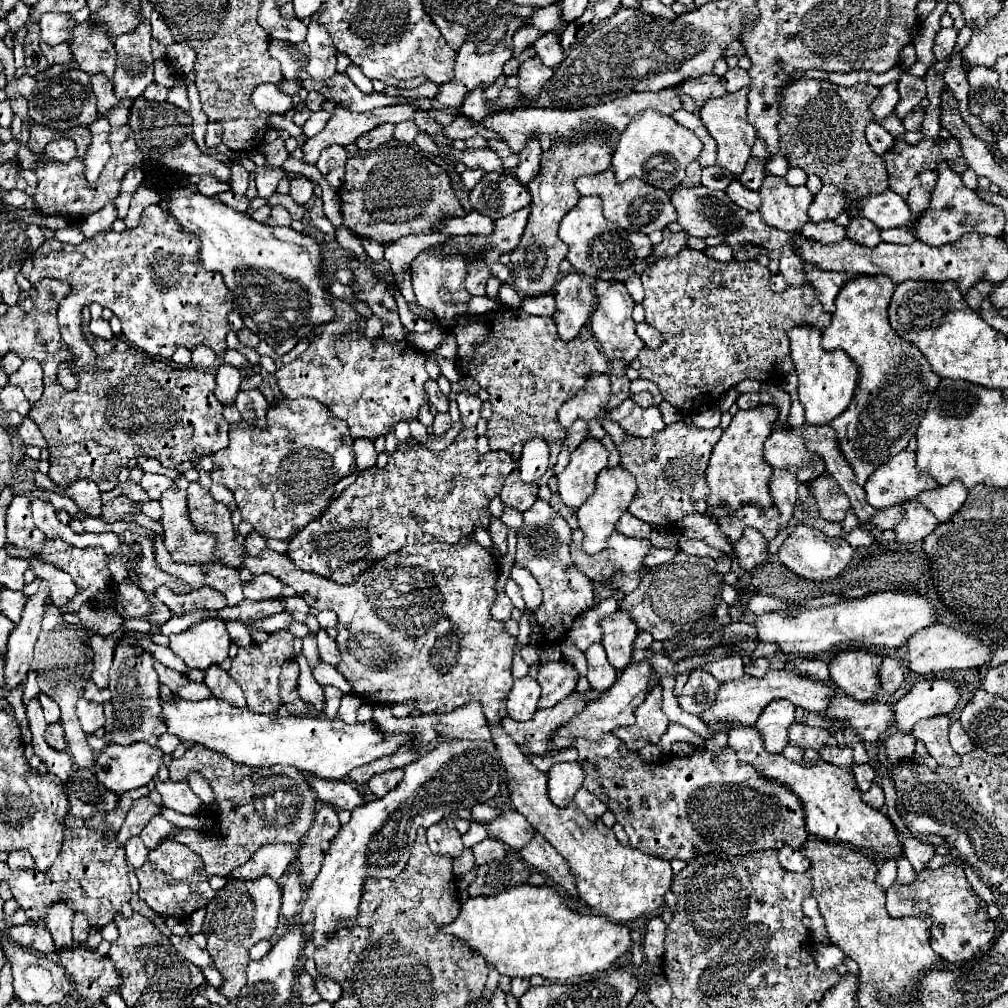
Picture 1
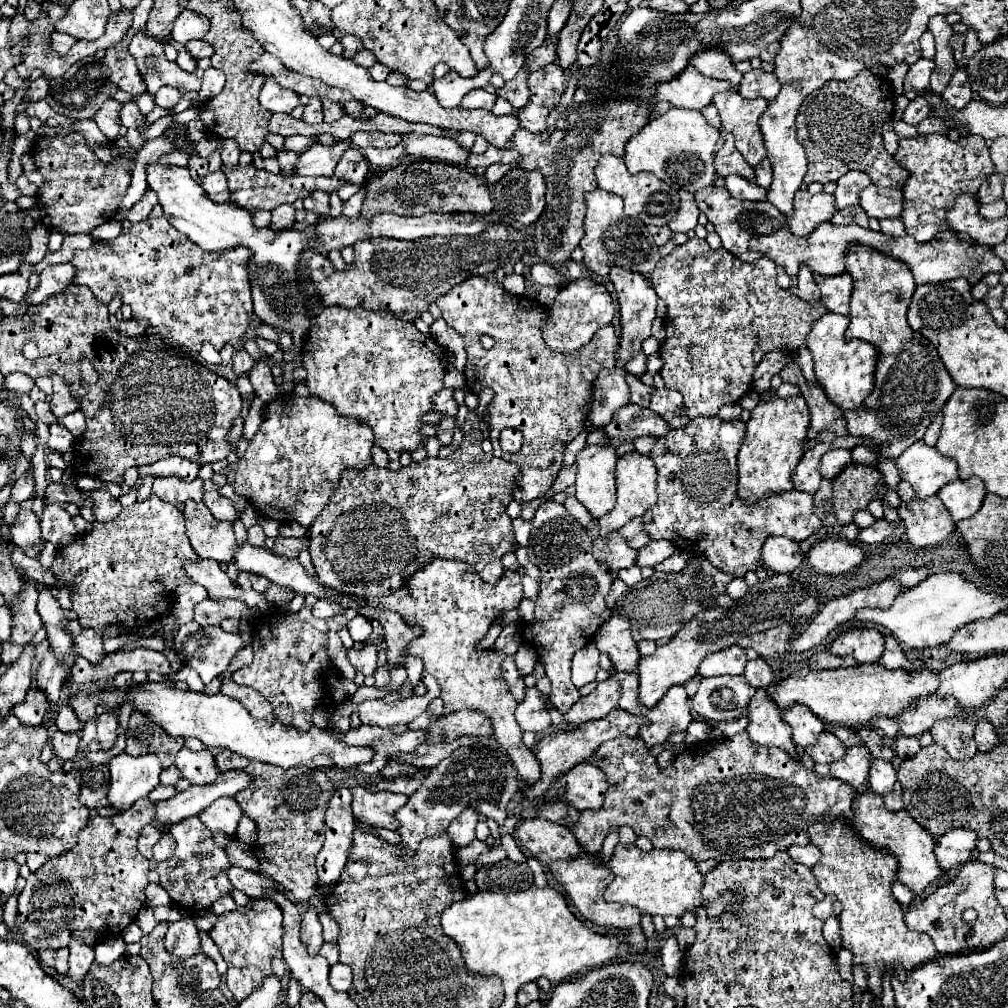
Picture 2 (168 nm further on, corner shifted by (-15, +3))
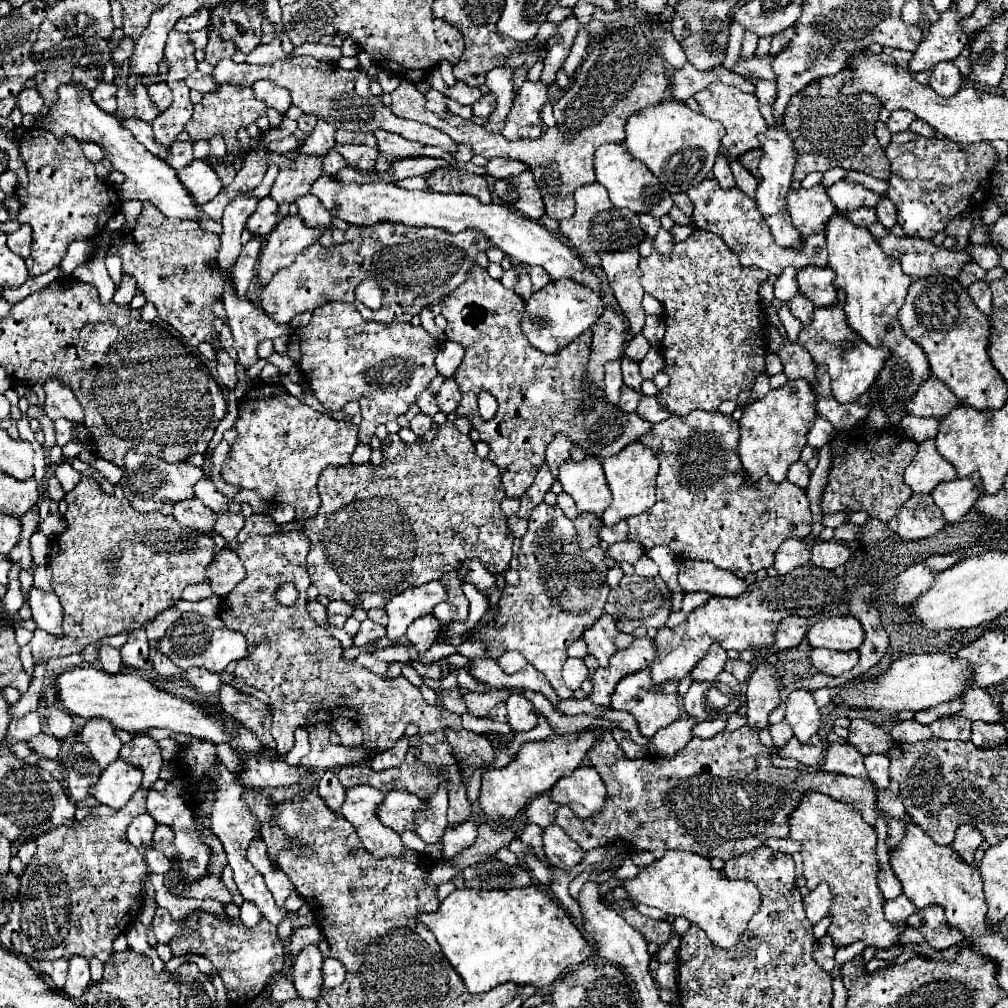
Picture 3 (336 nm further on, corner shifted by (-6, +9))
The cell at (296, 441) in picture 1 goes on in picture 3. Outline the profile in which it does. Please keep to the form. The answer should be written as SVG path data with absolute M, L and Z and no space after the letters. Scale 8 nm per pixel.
M256 385L252 387L238 405L238 419L234 423L238 433L234 445L230 447L228 459L222 467L222 479L226 483L238 485L242 489L256 489L262 499L270 503L288 503L296 509L296 519L304 521L318 513L318 477L330 465L346 465L350 463L350 455L358 445L358 427L348 421L338 421L328 415L322 415L308 405L304 405L298 397L290 395L282 385Z

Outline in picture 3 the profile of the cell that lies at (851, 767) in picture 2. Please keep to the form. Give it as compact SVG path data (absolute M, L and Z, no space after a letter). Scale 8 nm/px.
M848 743L828 745L826 755L824 755L824 771L862 777L862 779L868 777L866 767L864 767L864 757L858 751L854 751L854 747L850 747Z

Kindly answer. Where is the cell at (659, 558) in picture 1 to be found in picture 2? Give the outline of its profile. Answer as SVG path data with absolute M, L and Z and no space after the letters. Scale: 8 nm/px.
M651 541L651 545L639 549L637 565L639 567L655 567L661 561L665 561L667 557L671 557L673 553L675 553L673 541Z

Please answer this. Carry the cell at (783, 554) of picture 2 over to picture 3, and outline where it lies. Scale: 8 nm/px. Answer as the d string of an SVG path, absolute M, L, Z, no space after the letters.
M786 539L776 553L774 567L780 575L790 573L796 567L806 567L810 563L810 547L804 539Z

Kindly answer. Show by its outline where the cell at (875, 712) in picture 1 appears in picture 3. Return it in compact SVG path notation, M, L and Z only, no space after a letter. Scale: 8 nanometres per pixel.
M974 687L974 689L966 691L962 701L964 701L964 709L958 715L966 717L970 721L984 721L984 723L1002 721L1002 709L986 689Z

